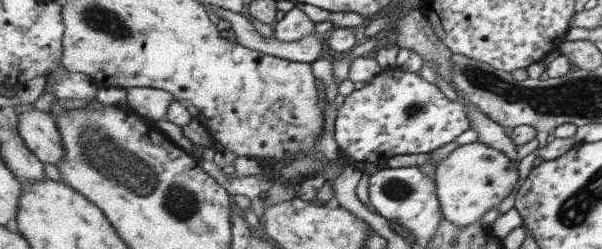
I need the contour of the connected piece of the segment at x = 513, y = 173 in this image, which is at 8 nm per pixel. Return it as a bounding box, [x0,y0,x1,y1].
[435,142,518,227]

